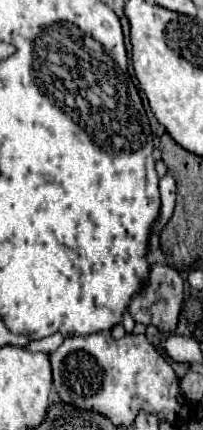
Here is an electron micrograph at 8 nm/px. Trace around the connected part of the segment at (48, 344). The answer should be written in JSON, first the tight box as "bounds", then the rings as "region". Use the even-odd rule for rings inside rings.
{"bounds":[25,332,64,354],"region":[[[56,332],[51,337],[45,337],[45,339],[39,339],[39,341],[31,341],[29,345],[25,345],[25,349],[29,349],[29,351],[43,351],[43,353],[49,354],[53,349],[57,349],[63,340],[64,337],[61,333]]]}

